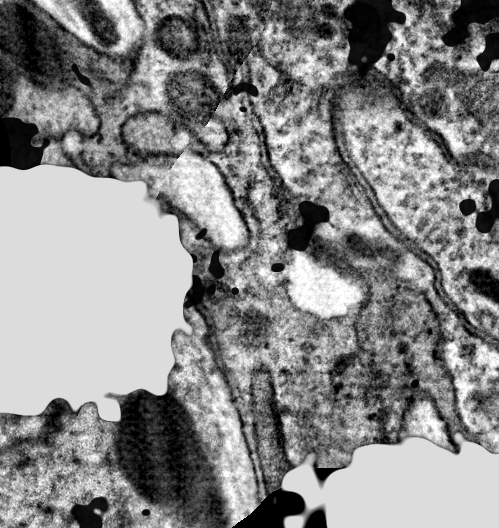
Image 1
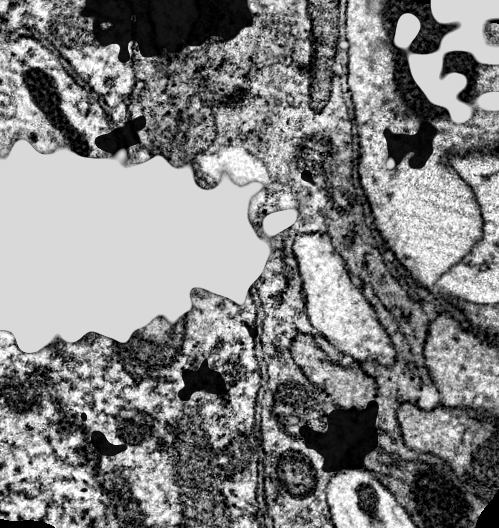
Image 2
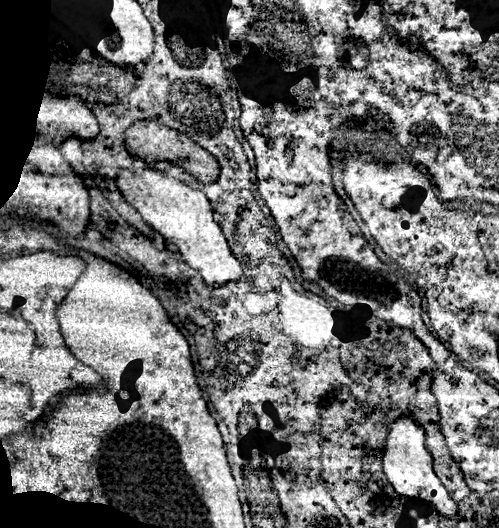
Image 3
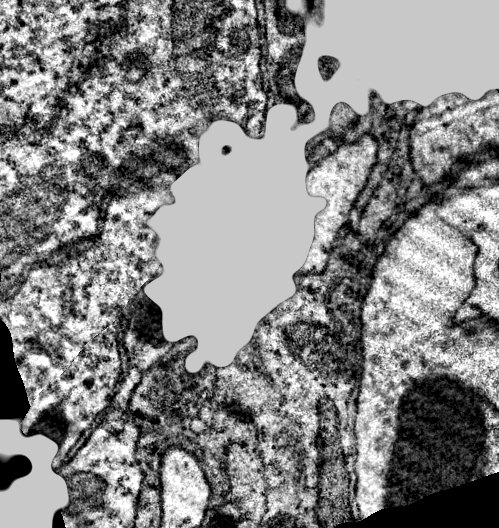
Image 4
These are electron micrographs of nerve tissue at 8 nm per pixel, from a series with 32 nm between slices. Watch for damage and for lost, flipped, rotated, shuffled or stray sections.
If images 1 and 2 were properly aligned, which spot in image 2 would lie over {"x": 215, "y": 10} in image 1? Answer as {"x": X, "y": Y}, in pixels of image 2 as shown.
{"x": 255, "y": 493}

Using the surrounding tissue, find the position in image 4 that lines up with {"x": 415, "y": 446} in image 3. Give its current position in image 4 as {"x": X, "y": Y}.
{"x": 172, "y": 483}

